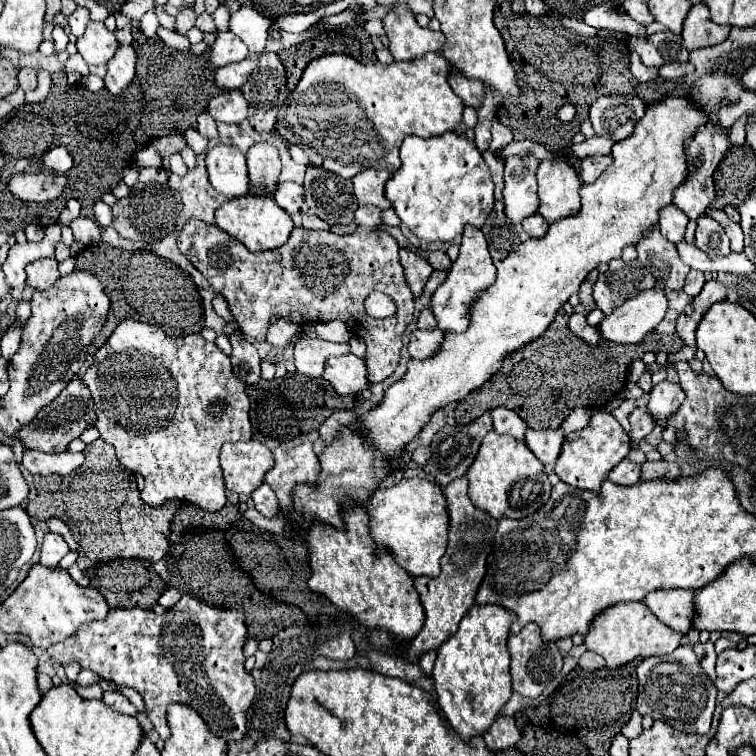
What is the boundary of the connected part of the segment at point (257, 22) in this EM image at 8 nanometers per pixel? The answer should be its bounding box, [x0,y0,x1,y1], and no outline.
[230,7,270,57]

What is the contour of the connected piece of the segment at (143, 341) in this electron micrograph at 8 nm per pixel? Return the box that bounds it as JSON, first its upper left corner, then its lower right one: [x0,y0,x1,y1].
[80,319,252,511]

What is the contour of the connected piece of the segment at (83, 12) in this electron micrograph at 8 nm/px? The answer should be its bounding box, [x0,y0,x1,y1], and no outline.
[68,7,90,37]

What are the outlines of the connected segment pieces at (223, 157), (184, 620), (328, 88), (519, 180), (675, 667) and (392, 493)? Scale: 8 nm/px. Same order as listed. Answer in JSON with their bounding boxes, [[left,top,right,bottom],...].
[[206,145,250,197],[48,595,256,741],[276,51,464,179],[504,157,538,223],[638,645,716,733],[370,479,448,577]]

